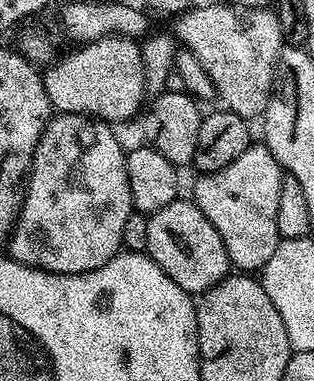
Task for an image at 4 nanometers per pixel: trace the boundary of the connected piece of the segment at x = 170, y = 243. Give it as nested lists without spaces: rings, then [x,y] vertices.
[[[180,196],[175,201],[165,204],[156,214],[148,217],[148,239],[145,253],[187,294],[202,296],[209,288],[213,288],[227,277],[232,269],[229,256],[225,252],[225,244],[221,244],[221,236],[217,236],[217,228],[209,224],[205,212],[197,208],[194,201]]]

